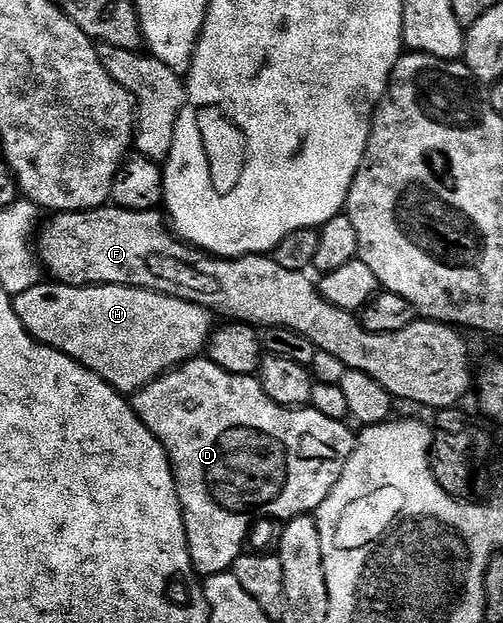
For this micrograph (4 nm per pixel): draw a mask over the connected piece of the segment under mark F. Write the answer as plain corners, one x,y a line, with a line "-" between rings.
103,207
101,209
86,209
83,213
54,213
53,216
51,216
51,221
41,226
40,232
37,234
36,237
36,252
38,254
39,262
45,270
47,274
50,273
55,282
60,285
131,285
132,287
136,287
137,289
151,289
152,291
156,291
157,293
163,293
164,295
172,295
176,299
184,299
188,303
196,303
200,307
204,307
205,309
210,310
211,314
219,315
218,313
223,313
224,316
226,316
226,319
229,319
231,322
234,323
241,323
243,325
252,325
255,327
261,327
263,330
267,329
287,329
288,331
296,331
300,335
304,335
304,339
308,339
313,345
318,348
318,351
320,352
327,352
328,355
334,355
336,359
340,361
343,365
345,365
346,369
355,369
356,371
364,371
364,375
372,375
372,379
376,379
376,383
380,383
380,387
384,387
384,391
388,391
391,395
391,397
397,399
399,402
402,401
411,401
414,405
427,405
428,408
434,409
433,411
441,411
443,409
453,409
455,406
457,406
459,403
458,401
462,401
466,397
466,392
471,392
472,389
472,382
475,380
476,377
476,369
474,373
474,369
472,366
470,366
470,345
468,342
465,341
463,334
459,332
457,328
453,325
442,325
439,321
428,321
425,319
416,319
414,320
408,327
404,327
404,331
388,331
387,333
373,333
372,331
368,331
365,329
364,326
362,326
361,320
355,314
349,313
348,311
344,311
340,307
336,307
332,303
328,303
328,299
324,299
318,291
317,284
312,280
309,281
309,276
307,276
306,273
297,273
296,271
287,271
284,267
280,267
280,263
276,263
273,259
273,256
270,255
255,255
252,257
232,257
232,258
224,258
224,257
213,257
211,253
205,253
203,249
195,249
194,246
186,244
185,241
182,240
181,237
177,236
173,229
170,228
167,218
163,216
161,212
155,211
153,209
149,209
148,211
128,211
127,209
119,209
117,207

